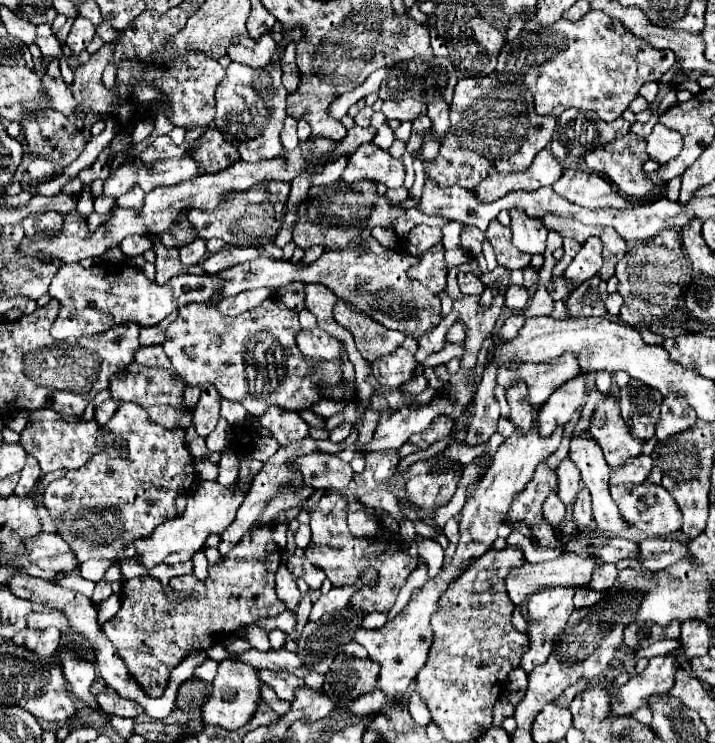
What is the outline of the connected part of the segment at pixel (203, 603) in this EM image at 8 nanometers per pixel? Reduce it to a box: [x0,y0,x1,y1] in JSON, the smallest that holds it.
[103,485,315,697]

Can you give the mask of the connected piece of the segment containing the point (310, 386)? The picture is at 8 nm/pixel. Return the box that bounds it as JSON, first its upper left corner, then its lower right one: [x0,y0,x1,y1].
[163,297,343,415]

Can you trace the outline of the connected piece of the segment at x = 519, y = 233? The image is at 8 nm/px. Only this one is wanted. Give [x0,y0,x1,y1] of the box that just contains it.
[511,209,547,255]

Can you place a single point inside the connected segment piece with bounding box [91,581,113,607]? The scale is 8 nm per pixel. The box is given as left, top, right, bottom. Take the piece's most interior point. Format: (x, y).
(102, 590)

